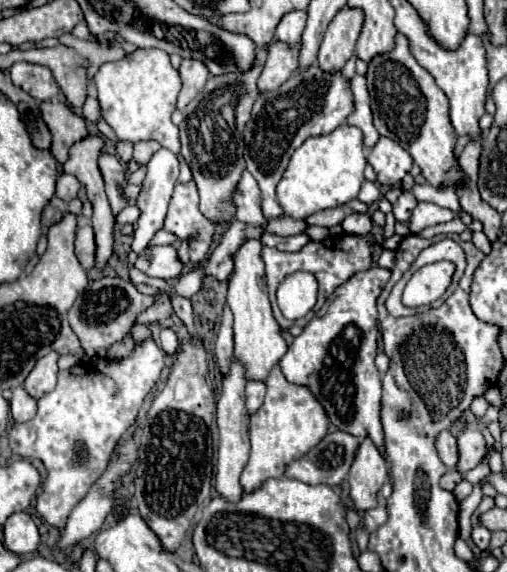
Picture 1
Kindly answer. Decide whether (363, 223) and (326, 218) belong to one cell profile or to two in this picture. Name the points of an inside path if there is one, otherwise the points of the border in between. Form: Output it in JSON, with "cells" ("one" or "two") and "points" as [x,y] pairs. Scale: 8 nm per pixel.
{"cells":"two","points":[[341,225],[341,222],[347,216],[349,216],[349,214],[370,212]]}

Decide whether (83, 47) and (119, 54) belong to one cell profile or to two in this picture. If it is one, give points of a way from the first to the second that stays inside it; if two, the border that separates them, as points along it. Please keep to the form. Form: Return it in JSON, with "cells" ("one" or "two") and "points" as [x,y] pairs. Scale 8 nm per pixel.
{"cells":"one","points":[[101,53]]}

